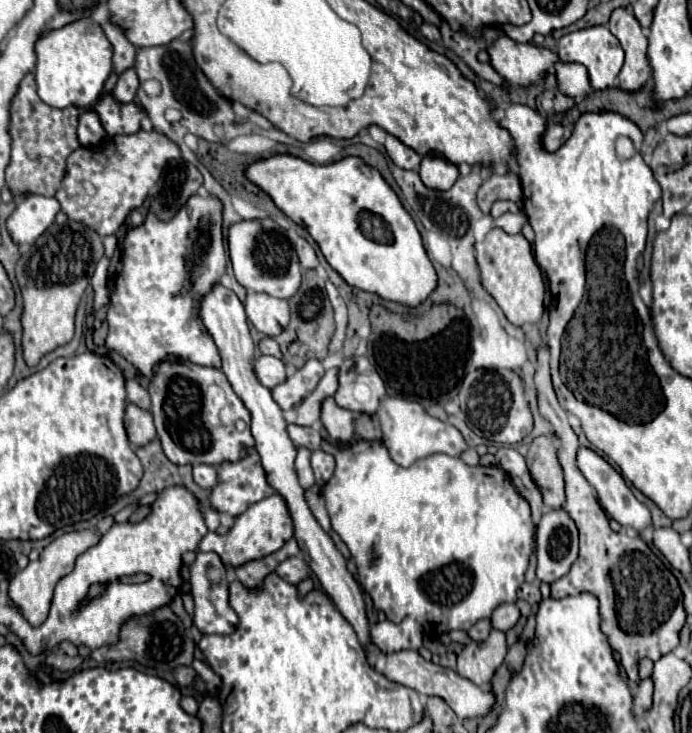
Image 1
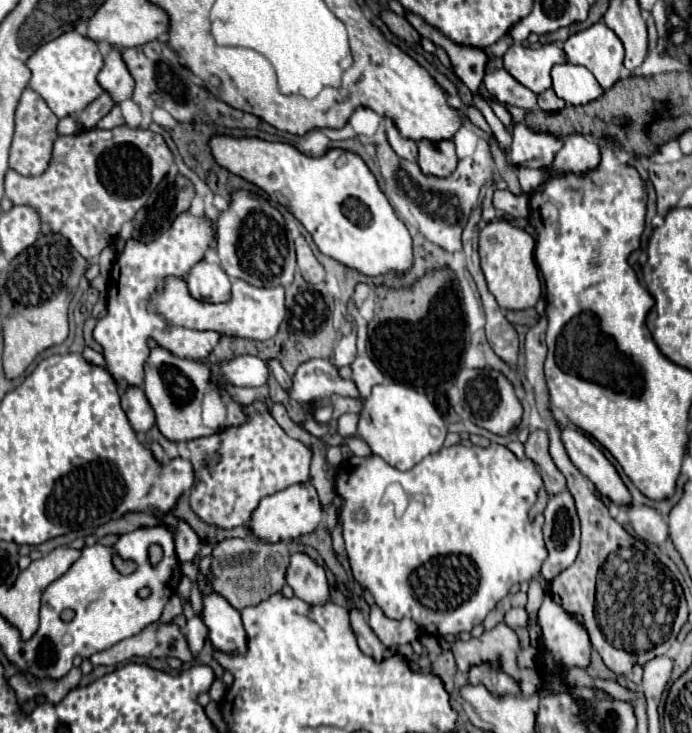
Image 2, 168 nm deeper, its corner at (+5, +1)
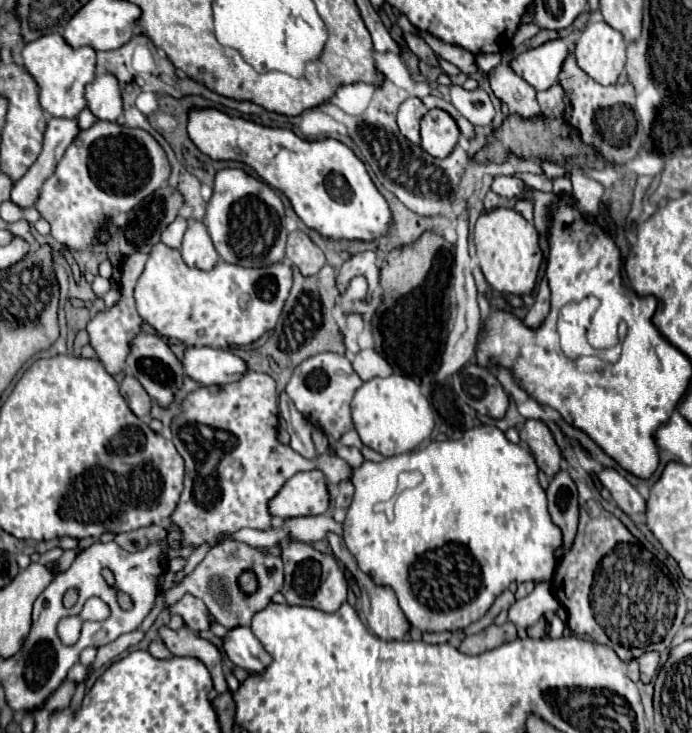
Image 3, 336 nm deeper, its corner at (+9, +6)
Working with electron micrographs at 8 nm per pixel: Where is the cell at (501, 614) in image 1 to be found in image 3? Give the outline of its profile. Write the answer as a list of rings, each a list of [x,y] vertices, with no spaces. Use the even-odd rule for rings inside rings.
[[[540,583],[540,585],[536,585],[536,589],[530,595],[526,595],[524,599],[518,599],[510,607],[508,617],[516,627],[526,629],[526,627],[538,623],[538,619],[544,613],[556,613],[558,607],[560,607],[560,603],[552,591],[552,585]]]

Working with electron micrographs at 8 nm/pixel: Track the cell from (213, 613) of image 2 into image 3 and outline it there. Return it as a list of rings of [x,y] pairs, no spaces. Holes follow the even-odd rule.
[[[230,629],[230,633],[222,641],[230,661],[236,667],[246,669],[248,673],[262,675],[272,663],[270,653],[262,647],[262,643],[250,629]]]

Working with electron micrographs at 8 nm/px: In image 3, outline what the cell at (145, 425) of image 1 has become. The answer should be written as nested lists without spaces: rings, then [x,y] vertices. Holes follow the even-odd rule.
[[[126,375],[124,381],[120,383],[120,393],[126,395],[126,401],[128,401],[130,409],[132,409],[140,419],[150,413],[152,399],[150,399],[150,395],[144,391],[144,387],[136,381],[136,377]]]

